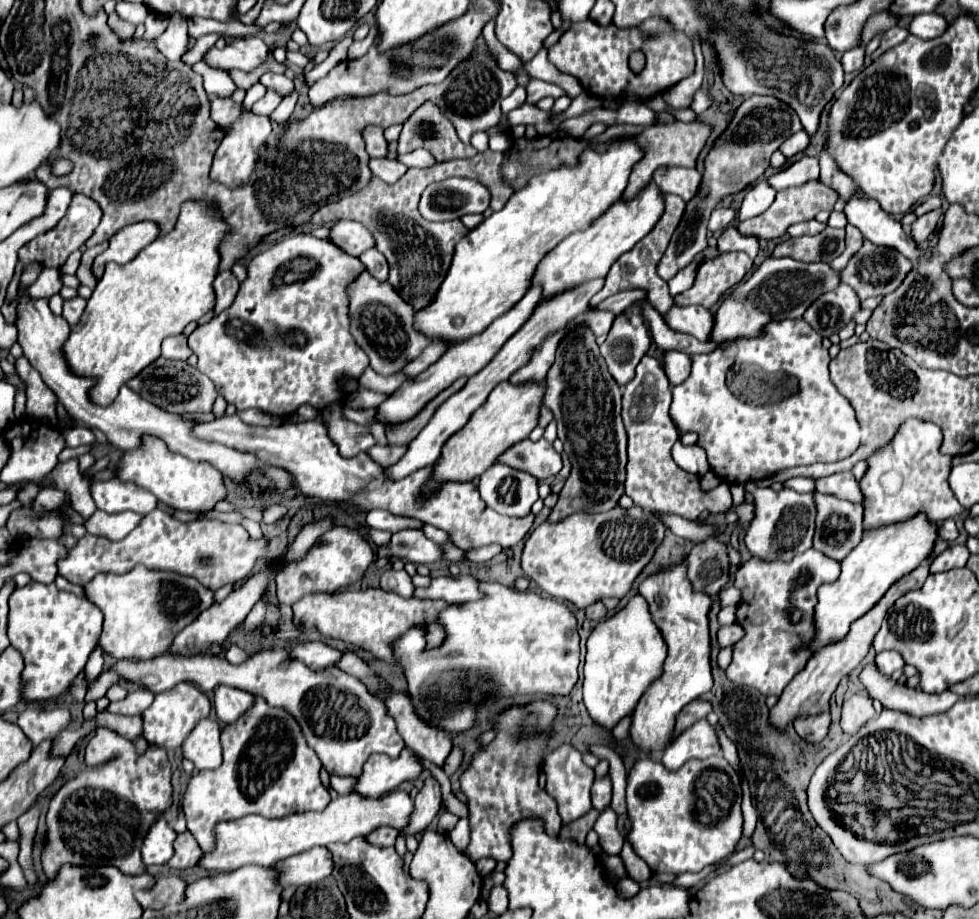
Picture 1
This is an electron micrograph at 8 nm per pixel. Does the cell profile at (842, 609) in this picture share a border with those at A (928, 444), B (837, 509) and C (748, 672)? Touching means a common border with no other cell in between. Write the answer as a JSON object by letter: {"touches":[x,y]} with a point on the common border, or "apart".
{"A":{"touches":[904,520]},"B":{"touches":[854,547]},"C":{"touches":[815,607]}}

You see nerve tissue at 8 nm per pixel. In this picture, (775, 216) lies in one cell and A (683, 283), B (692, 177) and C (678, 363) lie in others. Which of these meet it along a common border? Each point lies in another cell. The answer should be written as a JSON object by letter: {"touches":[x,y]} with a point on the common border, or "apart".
{"A":"apart","B":"apart","C":"apart"}

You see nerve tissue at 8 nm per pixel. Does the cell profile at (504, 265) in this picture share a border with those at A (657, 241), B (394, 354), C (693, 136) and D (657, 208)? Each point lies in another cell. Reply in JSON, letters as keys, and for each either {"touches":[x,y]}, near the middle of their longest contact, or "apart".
{"A":"apart","B":{"touches":[417,330]},"C":{"touches":[634,164]},"D":{"touches":[569,236]}}

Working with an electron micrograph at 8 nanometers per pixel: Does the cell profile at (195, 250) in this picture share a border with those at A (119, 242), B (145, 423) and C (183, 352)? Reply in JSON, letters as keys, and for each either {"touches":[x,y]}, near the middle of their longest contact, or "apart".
{"A":{"touches":[127,262]},"B":{"touches":[85,376]},"C":{"touches":[165,338]}}

